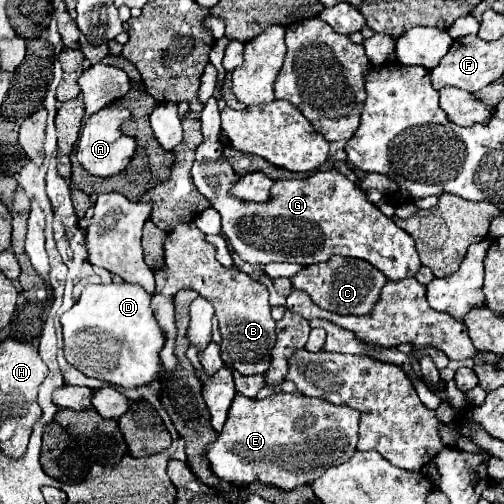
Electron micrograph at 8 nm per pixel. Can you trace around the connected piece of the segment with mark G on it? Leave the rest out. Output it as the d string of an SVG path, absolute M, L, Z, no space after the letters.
M210 98L200 112L204 142L196 150L192 166L192 180L202 196L212 200L212 206L222 216L222 234L232 250L248 264L296 262L302 266L324 262L334 254L362 258L374 264L388 280L404 280L416 276L420 260L414 240L386 218L342 172L318 172L304 180L280 180L272 186L272 200L268 204L242 204L228 196L230 184L236 182L232 166L222 156L220 140L220 112L218 100Z

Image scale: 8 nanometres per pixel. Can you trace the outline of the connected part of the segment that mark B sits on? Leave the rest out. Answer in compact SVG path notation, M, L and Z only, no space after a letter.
M180 222L168 232L164 242L164 276L156 276L156 290L174 296L178 290L190 288L212 302L220 332L222 332L222 360L240 374L264 374L270 366L270 352L276 344L274 320L270 316L268 290L244 272L232 272L216 260L216 248L206 242L204 234L194 222Z

